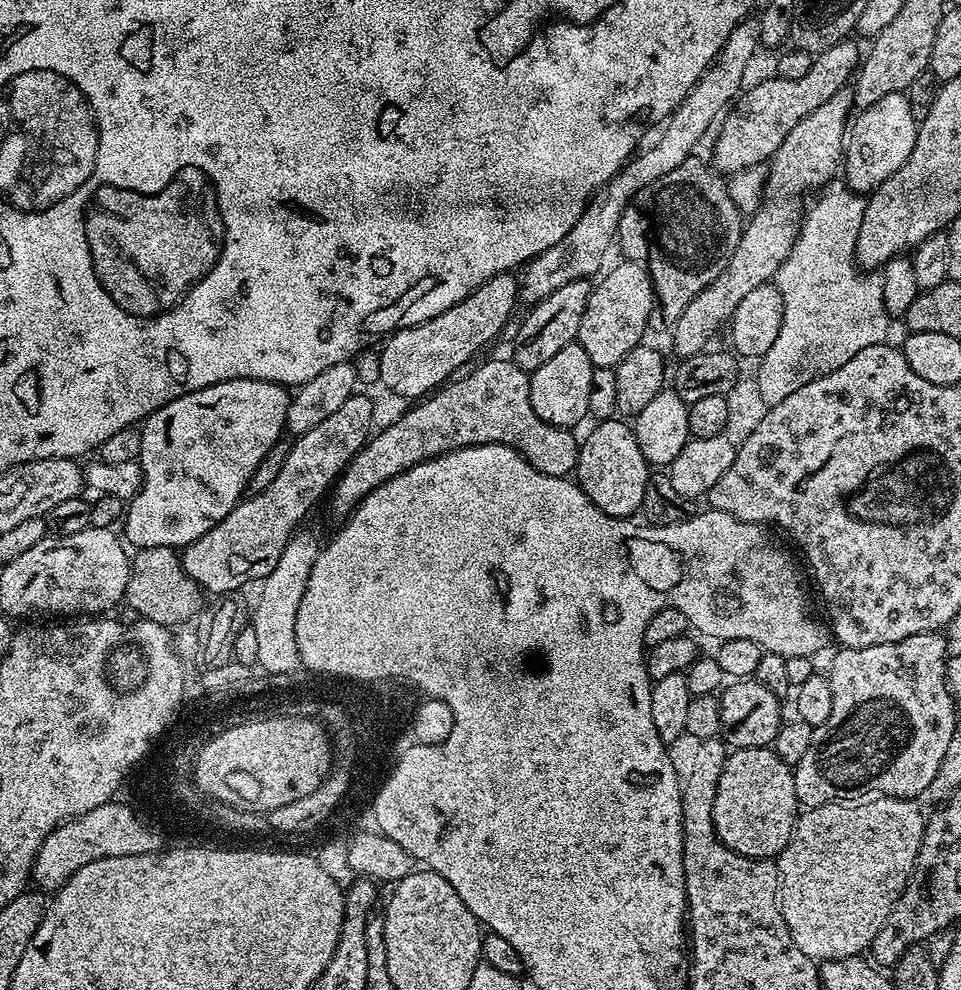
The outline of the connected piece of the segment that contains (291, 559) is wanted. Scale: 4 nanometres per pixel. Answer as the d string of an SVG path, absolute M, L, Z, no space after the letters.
M301 526L286 542L286 550L282 550L282 558L278 558L278 566L270 570L270 574L259 581L260 597L256 600L256 608L250 612L250 626L258 641L258 658L256 664L261 673L286 675L301 667L298 654L298 642L294 634L294 622L298 602L302 602L302 594L306 590L306 582L310 578L310 570L322 547L322 540L309 526Z

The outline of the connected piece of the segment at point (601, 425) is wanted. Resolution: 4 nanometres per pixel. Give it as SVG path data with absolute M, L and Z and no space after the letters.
M613 418L601 420L595 427L580 444L574 479L598 510L611 516L631 517L641 511L642 494L646 494L646 482L650 475L648 459L638 446L631 423Z

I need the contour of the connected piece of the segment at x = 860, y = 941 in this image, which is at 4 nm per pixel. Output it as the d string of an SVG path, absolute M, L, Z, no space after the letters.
M876 796L865 799L863 802L833 802L823 804L817 808L810 808L799 813L796 821L796 829L792 831L790 842L778 857L780 869L780 909L782 918L790 930L790 938L812 960L823 962L825 960L845 960L851 956L860 956L871 949L878 930L884 928L884 924L890 918L893 908L900 901L904 888L908 885L909 878L916 865L916 859L922 846L924 837L924 825L926 823L925 813L920 813L920 808L915 799L903 796Z

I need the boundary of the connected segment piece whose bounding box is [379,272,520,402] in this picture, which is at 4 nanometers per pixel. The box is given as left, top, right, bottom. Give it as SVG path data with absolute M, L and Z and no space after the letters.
M503 272L488 277L488 281L478 286L462 302L450 306L450 310L442 310L442 314L427 317L421 324L409 328L400 328L391 333L383 341L384 348L379 349L380 378L379 383L385 384L396 396L401 396L407 402L416 402L437 391L449 378L455 377L461 371L460 367L471 358L475 352L480 352L504 327L512 316L512 311L518 305L520 295L519 279L512 272Z

